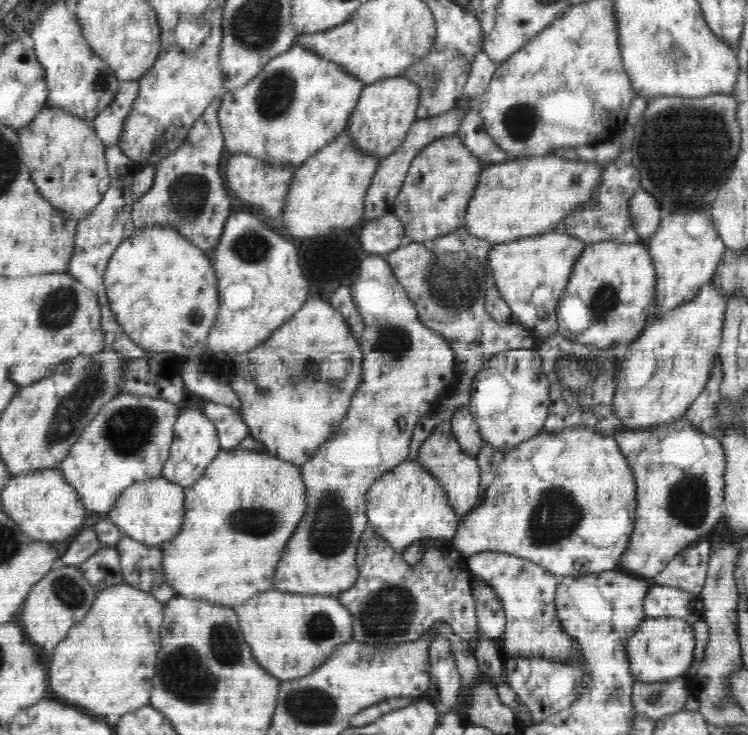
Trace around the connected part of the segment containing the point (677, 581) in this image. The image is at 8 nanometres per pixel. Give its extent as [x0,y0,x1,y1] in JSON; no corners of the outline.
[654,537,712,594]

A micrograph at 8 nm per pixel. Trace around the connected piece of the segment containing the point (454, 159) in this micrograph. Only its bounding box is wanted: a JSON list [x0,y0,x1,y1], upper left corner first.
[392,134,484,242]

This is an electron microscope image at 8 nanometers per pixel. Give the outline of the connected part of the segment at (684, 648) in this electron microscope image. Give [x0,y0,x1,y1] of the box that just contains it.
[626,617,695,683]

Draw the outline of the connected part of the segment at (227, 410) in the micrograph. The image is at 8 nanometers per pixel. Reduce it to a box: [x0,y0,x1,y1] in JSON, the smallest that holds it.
[204,402,249,450]

